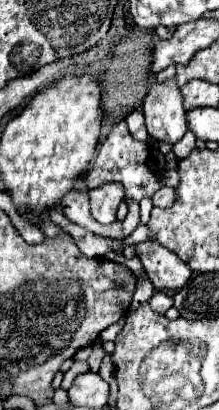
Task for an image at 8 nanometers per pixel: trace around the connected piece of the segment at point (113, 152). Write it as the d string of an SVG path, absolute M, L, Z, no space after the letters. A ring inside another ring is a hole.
M119 121L113 127L109 137L101 145L101 149L97 151L95 161L85 171L85 183L89 185L89 189L95 189L95 187L99 187L103 183L109 183L109 181L123 183L123 187L125 187L125 201L129 201L129 199L141 201L143 197L153 197L153 193L159 191L161 185L163 185L161 179L149 167L149 143L135 141L129 135L129 129L127 129L125 121Z

